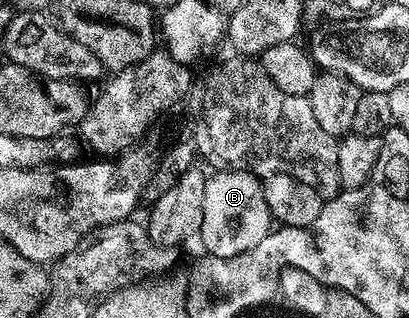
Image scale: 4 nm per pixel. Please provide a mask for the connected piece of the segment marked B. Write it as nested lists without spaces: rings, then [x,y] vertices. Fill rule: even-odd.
[[[223,170],[209,175],[205,184],[204,214],[198,241],[209,257],[230,259],[256,248],[272,229],[272,219],[264,200],[263,183],[246,171]]]

